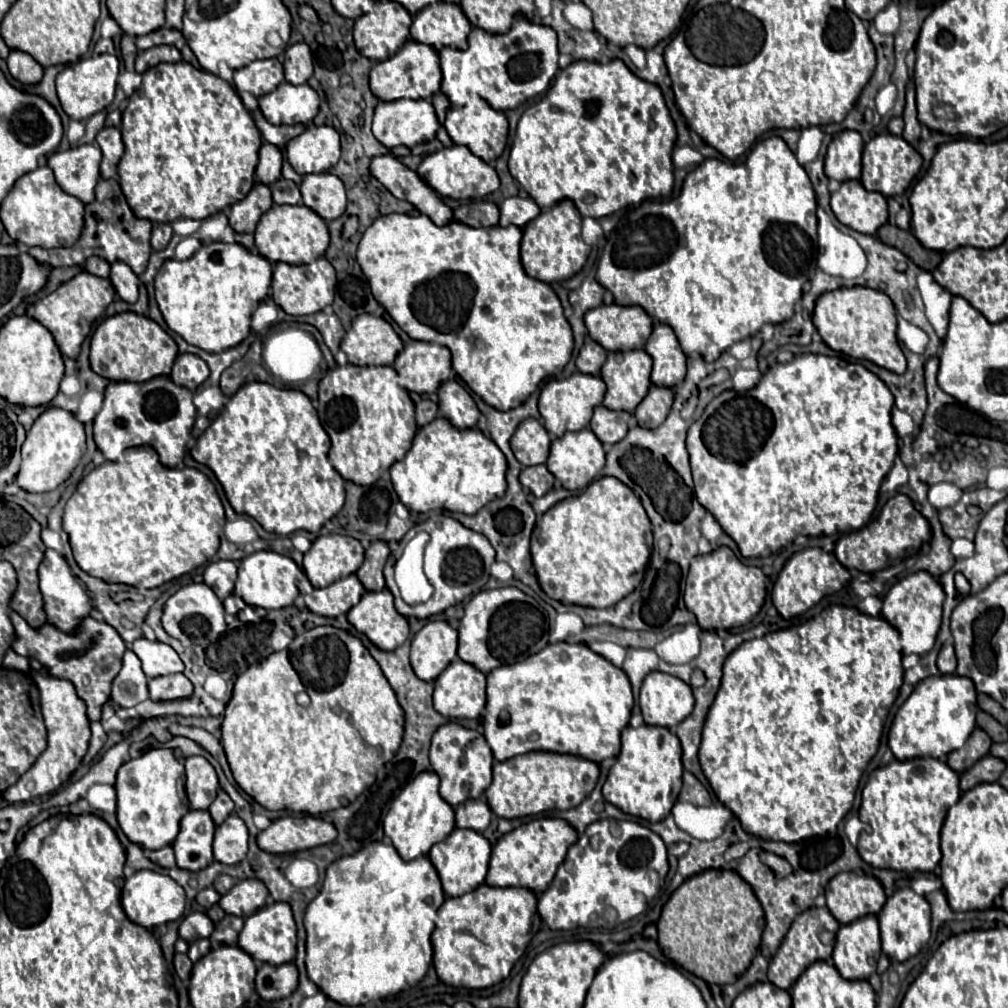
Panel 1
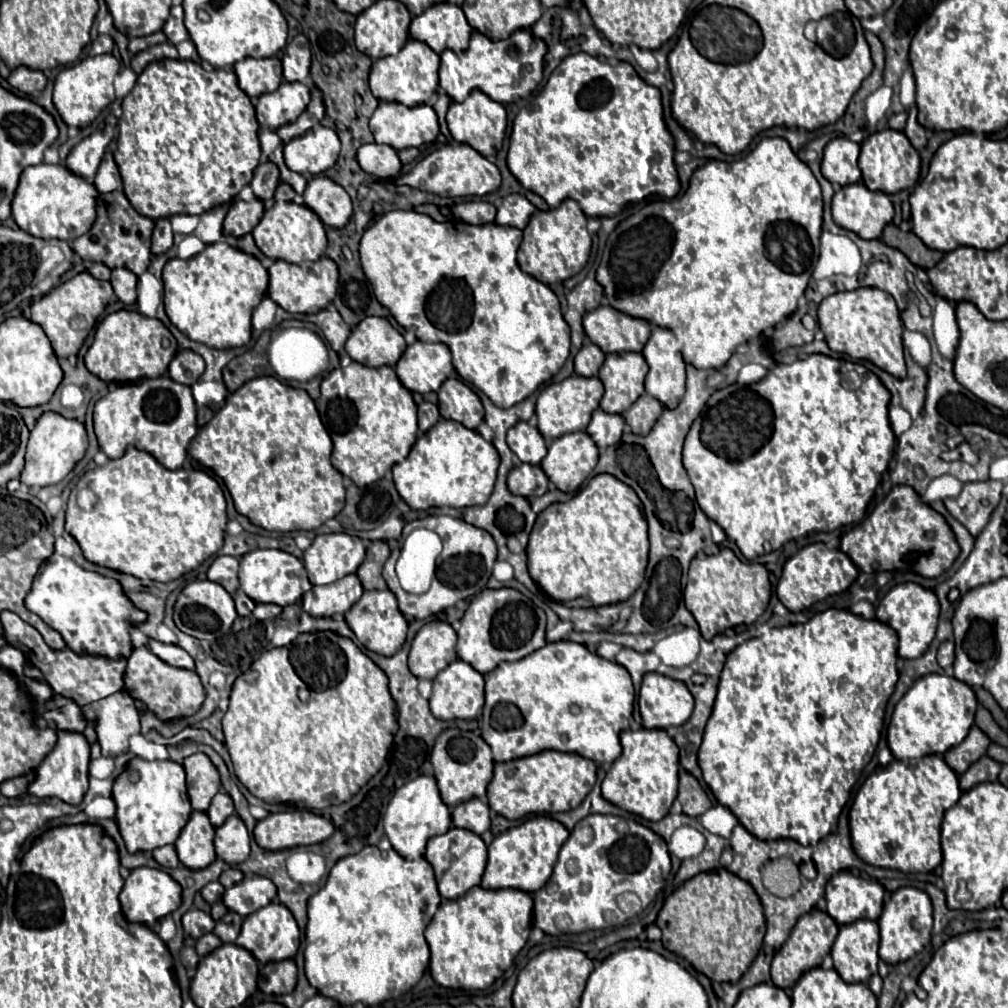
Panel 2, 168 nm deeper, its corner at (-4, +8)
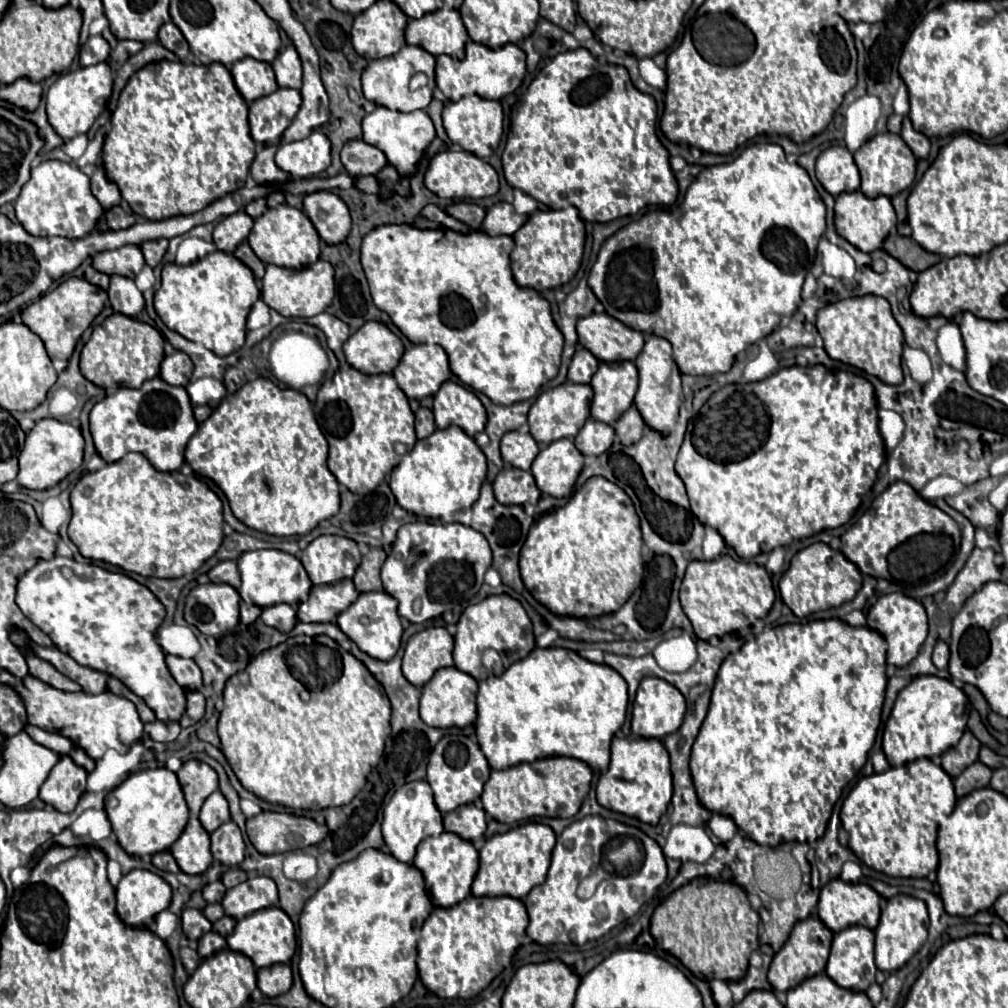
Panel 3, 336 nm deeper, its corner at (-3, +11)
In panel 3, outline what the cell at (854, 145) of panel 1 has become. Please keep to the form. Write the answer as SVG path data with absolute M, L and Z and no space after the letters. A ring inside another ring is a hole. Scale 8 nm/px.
M831 146L821 152L817 158L817 178L833 196L841 192L853 192L861 182L853 154L843 146Z

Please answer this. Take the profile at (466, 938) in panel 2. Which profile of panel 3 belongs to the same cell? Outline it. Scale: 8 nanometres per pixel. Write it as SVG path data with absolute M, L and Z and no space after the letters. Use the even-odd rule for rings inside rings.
M467 896L463 902L451 908L435 908L431 916L425 920L419 932L419 958L417 968L421 982L441 998L471 998L477 996L489 982L503 972L505 966L511 964L515 950L525 936L529 918L525 912L525 904L511 896Z

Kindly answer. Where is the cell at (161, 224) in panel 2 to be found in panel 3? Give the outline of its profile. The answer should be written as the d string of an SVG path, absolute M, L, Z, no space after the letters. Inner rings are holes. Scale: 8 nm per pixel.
M147 240L145 244L141 244L145 262L147 262L151 268L155 268L155 266L163 260L163 254L165 254L165 250L167 250L167 244L169 244L169 240Z

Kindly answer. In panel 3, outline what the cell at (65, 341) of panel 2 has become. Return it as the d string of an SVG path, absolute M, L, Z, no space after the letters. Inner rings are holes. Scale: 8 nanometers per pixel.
M71 276L65 282L61 282L55 290L43 294L37 302L29 304L21 314L23 314L23 322L45 342L47 354L53 360L55 358L67 360L73 354L79 336L87 330L87 326L103 310L105 300L107 300L107 292L103 288L97 288L95 284L89 284L89 280L85 280L85 278ZM65 318L73 318L75 328L67 328Z

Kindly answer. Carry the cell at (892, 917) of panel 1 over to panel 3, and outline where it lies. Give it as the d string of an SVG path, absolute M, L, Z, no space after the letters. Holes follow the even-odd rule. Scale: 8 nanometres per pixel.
M899 894L891 898L881 912L879 926L875 928L875 964L883 972L893 972L901 968L927 940L927 926L929 926L929 914L923 900L917 900L907 894Z

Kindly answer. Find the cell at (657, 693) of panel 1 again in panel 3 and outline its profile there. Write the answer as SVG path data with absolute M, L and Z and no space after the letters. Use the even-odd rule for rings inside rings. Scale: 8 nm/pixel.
M647 676L641 680L633 702L633 734L663 738L681 726L685 708L685 696L673 684Z

